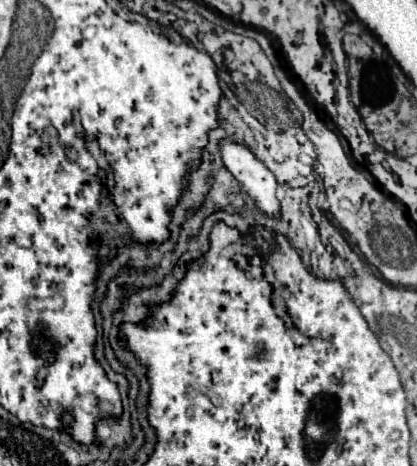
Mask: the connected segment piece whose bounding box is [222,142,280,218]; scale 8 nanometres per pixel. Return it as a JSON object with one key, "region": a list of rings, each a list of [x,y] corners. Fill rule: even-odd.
{"region":[[[224,142],[222,160],[228,172],[240,182],[242,190],[256,202],[258,210],[266,216],[280,218],[280,200],[276,198],[278,182],[274,174],[242,144]]]}

